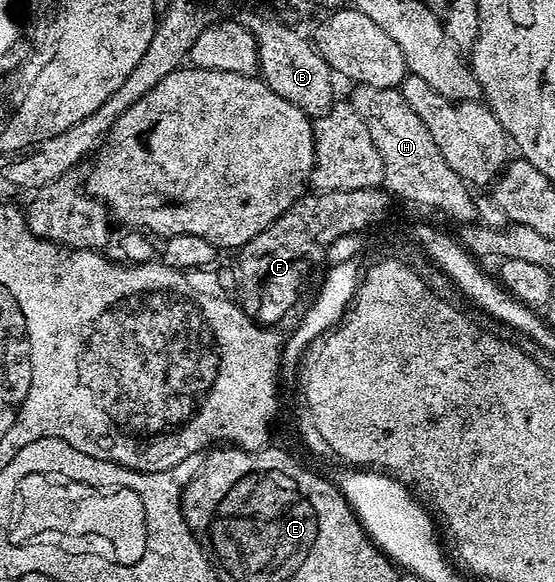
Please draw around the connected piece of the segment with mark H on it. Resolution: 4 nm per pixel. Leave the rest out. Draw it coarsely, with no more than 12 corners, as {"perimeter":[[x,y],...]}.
{"perimeter":[[398,88],[353,89],[391,197],[477,217]]}

